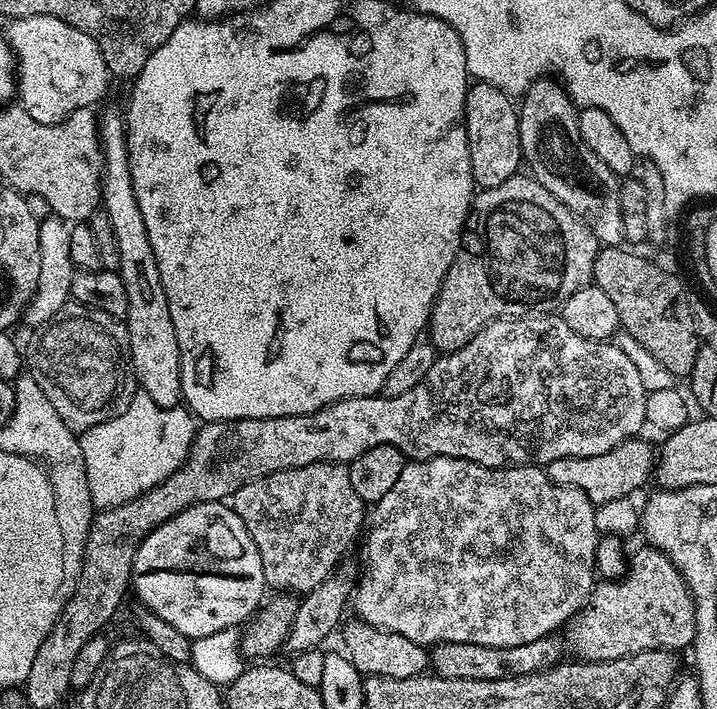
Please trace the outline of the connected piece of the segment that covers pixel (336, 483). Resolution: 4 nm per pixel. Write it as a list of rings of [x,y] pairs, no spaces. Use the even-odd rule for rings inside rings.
[[[342,464],[298,466],[251,480],[230,497],[230,507],[242,518],[254,546],[258,546],[265,585],[277,593],[303,594],[314,590],[345,559],[347,552],[344,551],[366,524],[365,502],[358,498],[347,467]]]

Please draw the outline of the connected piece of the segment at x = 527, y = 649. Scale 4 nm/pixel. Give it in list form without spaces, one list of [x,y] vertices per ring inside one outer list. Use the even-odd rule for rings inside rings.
[[[555,635],[543,636],[534,642],[526,642],[522,646],[506,646],[505,648],[474,646],[470,642],[437,644],[430,652],[430,668],[435,675],[442,678],[458,679],[504,679],[534,674],[536,671],[542,671],[561,662],[566,648],[556,639]]]

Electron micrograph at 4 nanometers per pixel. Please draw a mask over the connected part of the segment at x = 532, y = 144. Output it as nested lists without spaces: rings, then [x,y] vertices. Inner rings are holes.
[[[541,78],[522,93],[518,104],[520,113],[520,154],[527,171],[562,206],[566,206],[581,222],[593,232],[604,246],[616,246],[624,240],[622,230],[621,181],[586,146],[580,133],[580,113],[556,78]],[[553,79],[553,80],[552,80]],[[524,100],[524,101],[523,101]],[[529,168],[529,169],[528,169]]]

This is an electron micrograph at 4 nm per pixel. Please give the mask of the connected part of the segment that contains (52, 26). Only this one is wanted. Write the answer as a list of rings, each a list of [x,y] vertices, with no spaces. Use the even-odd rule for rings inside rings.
[[[21,16],[9,24],[12,25],[8,28],[6,39],[14,57],[18,104],[26,110],[26,114],[30,114],[30,118],[34,118],[34,122],[56,124],[74,114],[74,110],[96,106],[103,98],[108,90],[110,73],[102,58],[102,50],[98,50],[98,42],[94,42],[90,34],[70,26],[57,16]]]

